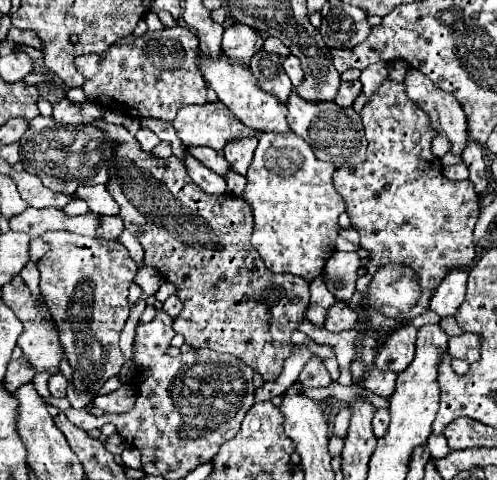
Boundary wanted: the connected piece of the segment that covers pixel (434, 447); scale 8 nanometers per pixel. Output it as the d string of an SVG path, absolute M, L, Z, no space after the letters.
M429 436L429 440L427 440L427 446L429 446L429 452L431 452L431 456L433 458L443 458L443 456L447 456L451 450L449 450L449 446L447 446L447 440L445 440L445 436Z

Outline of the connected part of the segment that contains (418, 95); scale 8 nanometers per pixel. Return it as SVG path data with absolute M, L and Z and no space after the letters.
M409 68L405 86L407 96L429 114L435 132L451 140L451 152L461 154L467 140L467 118L457 98L437 88L423 72L417 72L415 68Z

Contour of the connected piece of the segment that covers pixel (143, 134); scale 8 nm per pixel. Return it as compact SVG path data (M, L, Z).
M141 128L137 134L135 134L135 138L139 140L139 144L141 144L141 148L145 150L145 152L151 152L161 140L151 132L151 130L147 130L147 128Z

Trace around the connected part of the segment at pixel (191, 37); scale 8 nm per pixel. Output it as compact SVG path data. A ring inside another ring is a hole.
M183 26L163 28L157 32L147 30L141 36L125 36L113 44L113 48L105 50L103 54L85 54L77 56L75 68L85 76L85 84L81 86L87 100L101 104L107 110L119 110L131 118L159 118L159 120L173 120L179 108L187 104L205 104L205 80L197 70L199 58L199 40L197 36Z

